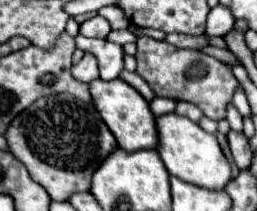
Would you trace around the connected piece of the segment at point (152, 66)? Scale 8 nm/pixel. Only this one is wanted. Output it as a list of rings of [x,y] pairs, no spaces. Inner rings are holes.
[[[140,35],[136,45],[138,45],[136,73],[144,81],[148,81],[148,85],[154,89],[158,97],[190,101],[198,105],[202,113],[214,121],[226,117],[226,107],[232,101],[234,91],[238,89],[238,81],[226,63],[196,49],[176,49],[170,43],[156,41],[148,35]]]

